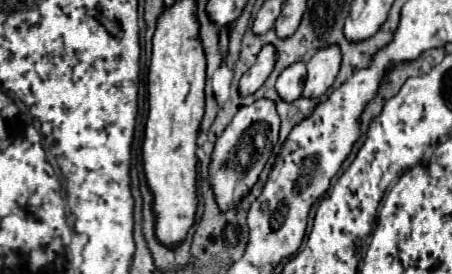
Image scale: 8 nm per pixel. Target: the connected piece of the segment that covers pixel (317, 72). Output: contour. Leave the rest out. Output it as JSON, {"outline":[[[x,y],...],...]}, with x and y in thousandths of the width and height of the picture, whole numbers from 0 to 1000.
{"outline":[[[726,164],[704,179],[681,223],[681,281],[668,347],[673,354],[708,354],[743,288],[752,252],[757,193],[748,164]]]}

